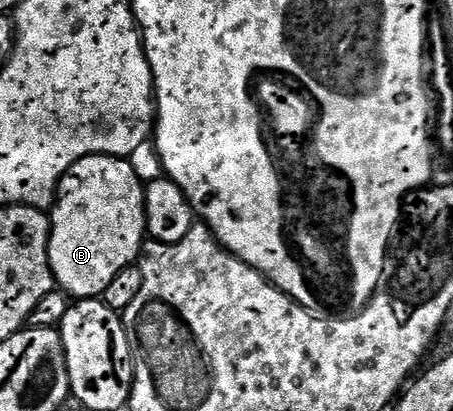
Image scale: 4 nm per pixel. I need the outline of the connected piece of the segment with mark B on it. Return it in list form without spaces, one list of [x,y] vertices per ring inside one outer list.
[[[89,154],[63,175],[49,219],[49,272],[52,281],[70,299],[100,299],[111,280],[138,261],[146,241],[145,186],[135,176],[135,168],[131,168],[128,158]]]

